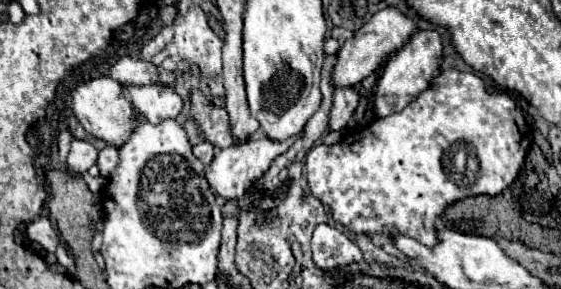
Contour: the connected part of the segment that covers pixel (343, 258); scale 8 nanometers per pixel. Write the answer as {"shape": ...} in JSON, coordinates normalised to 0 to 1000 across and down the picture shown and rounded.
{"shape":[[[583,772],[561,785],[554,827],[554,869],[561,924],[576,945],[619,924],[643,882],[643,869],[626,841],[626,827],[615,806]]]}

